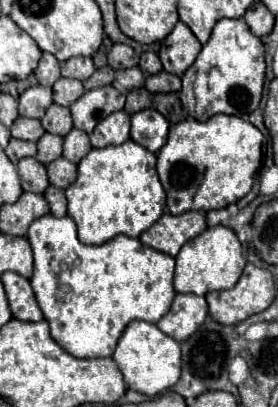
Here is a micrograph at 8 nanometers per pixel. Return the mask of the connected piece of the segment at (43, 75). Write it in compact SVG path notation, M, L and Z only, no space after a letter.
M42 54L34 74L38 78L38 84L52 86L60 78L60 64L56 62L56 58L52 58L52 54Z

